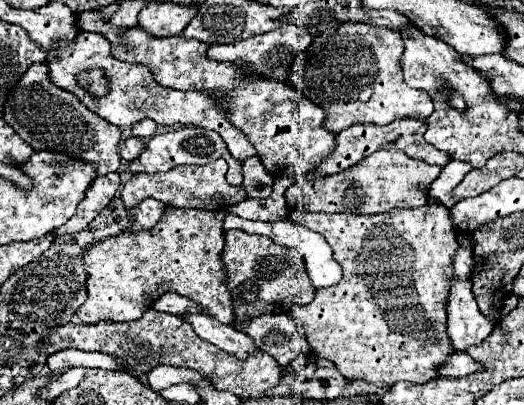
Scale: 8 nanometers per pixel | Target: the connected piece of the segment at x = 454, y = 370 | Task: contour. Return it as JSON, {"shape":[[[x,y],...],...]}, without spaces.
{"shape":[[[457,351],[457,355],[453,353],[449,357],[449,363],[439,369],[439,373],[445,377],[463,377],[463,375],[469,375],[475,371],[483,371],[481,363],[471,359],[467,353],[459,353],[459,351]]]}

